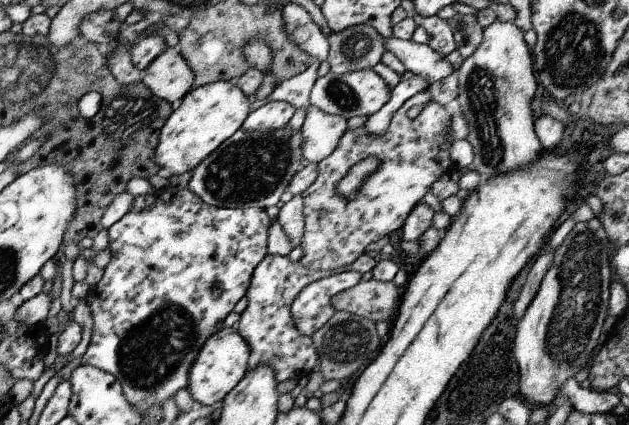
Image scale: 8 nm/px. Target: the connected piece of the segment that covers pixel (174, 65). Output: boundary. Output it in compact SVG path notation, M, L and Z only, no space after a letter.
M174 47L157 56L147 66L142 75L143 83L154 96L170 103L182 100L195 82L195 74L188 61Z

